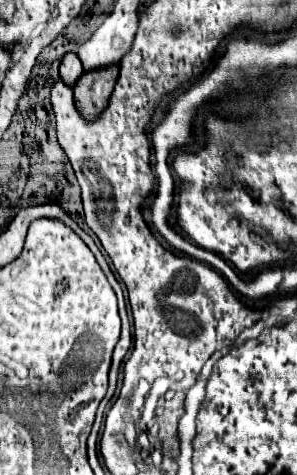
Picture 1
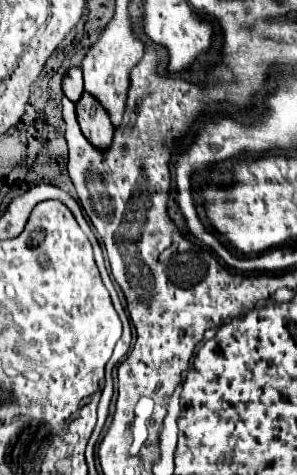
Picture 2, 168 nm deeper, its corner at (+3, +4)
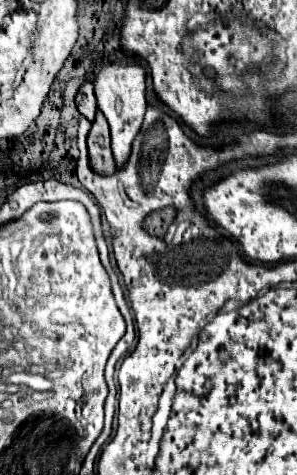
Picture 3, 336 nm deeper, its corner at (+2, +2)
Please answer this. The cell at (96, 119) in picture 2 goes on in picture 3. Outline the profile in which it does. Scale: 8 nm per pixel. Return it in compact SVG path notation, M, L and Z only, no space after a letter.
M97 110L95 120L91 124L89 136L87 136L87 146L89 146L89 160L91 166L99 174L111 174L115 170L115 160L111 154L111 140L109 140L109 126L103 114Z

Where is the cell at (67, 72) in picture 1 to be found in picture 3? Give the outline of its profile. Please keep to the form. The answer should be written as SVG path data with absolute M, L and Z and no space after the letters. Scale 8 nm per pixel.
M87 80L77 96L75 96L75 104L77 104L77 110L87 118L87 120L93 120L95 118L95 110L97 110L97 102L95 102L95 94L93 94L93 84Z

